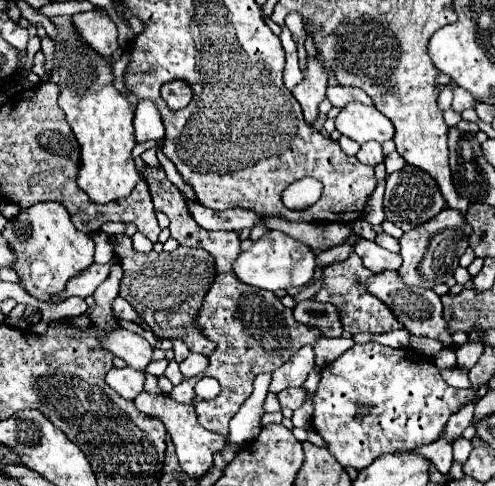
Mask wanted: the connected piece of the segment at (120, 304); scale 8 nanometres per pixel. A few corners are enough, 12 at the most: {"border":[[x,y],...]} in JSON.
{"border":[[113,299],[111,309],[119,319],[143,323],[125,299]]}

